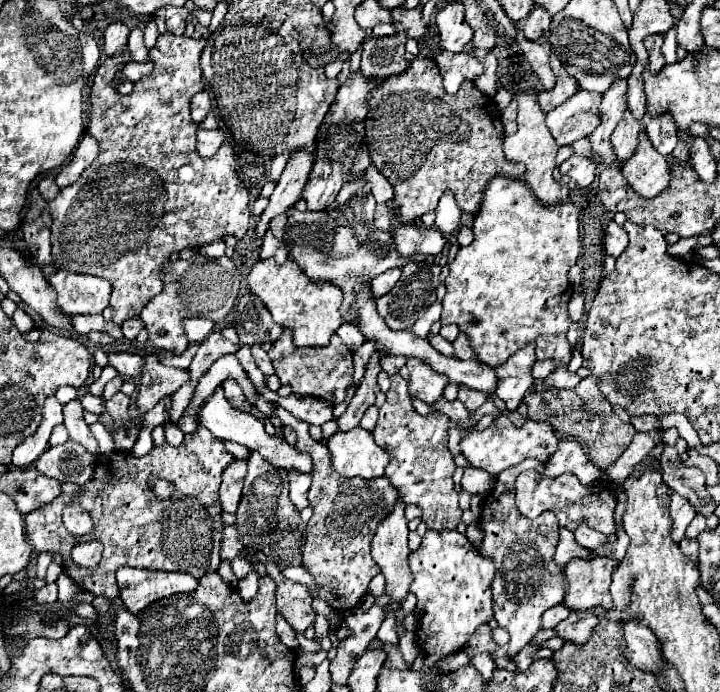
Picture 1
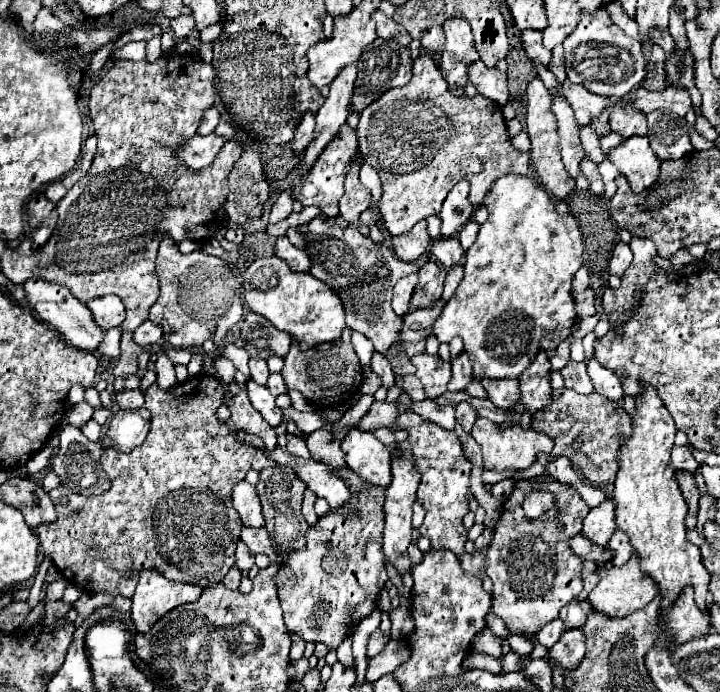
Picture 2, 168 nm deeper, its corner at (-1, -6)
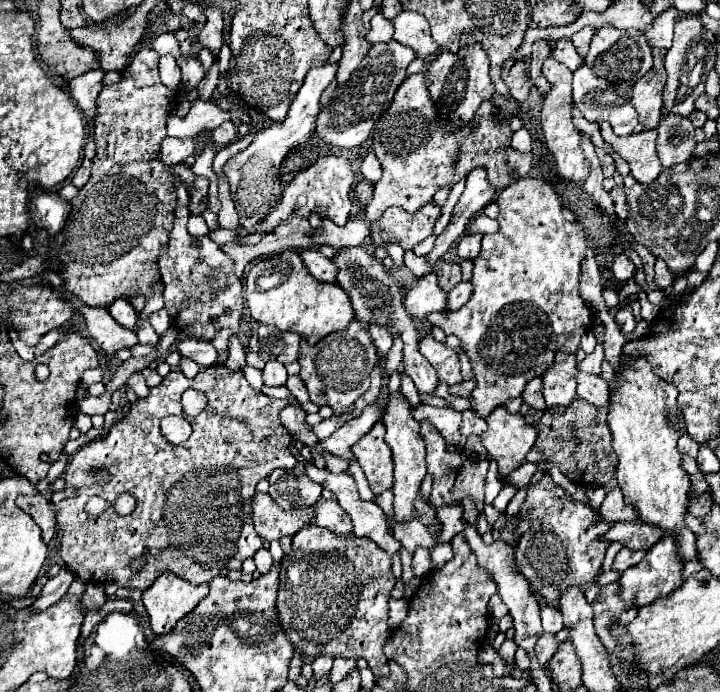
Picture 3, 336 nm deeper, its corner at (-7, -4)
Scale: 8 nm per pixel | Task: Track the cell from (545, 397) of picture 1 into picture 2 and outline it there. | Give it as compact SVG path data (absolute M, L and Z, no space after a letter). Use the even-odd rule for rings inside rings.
M556 389L552 393L552 403L532 415L532 429L552 437L554 449L550 455L540 453L538 463L548 467L558 457L568 457L572 467L580 471L582 479L592 485L604 485L616 477L618 461L616 453L622 439L632 433L632 419L616 401L610 401L598 393L580 395L572 389Z

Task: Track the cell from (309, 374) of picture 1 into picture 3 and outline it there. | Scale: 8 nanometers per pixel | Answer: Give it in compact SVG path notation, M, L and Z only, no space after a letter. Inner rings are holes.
M352 321L348 329L330 333L316 345L308 345L302 339L298 363L302 367L300 379L308 389L310 401L316 405L328 405L338 413L352 405L370 387L370 371L378 363L378 355L368 329L360 321Z

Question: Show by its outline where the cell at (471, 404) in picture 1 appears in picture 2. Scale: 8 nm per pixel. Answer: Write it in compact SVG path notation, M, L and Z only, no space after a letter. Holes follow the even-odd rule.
M460 403L460 405L456 405L456 421L462 425L462 429L464 429L466 433L472 431L476 419L478 419L478 413L476 413L476 409L474 409L470 403Z

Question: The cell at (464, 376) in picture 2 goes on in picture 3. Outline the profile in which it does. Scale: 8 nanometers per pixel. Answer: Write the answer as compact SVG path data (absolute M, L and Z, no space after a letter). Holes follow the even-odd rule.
M468 379L468 381L462 381L462 383L452 385L450 387L450 393L460 395L460 397L470 397L472 395L472 389L474 389L474 379Z

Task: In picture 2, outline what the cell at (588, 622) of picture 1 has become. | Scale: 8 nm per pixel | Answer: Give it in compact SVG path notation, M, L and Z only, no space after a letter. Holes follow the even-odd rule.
M570 629L560 635L554 647L548 651L550 663L562 669L576 669L584 657L584 633L580 629Z

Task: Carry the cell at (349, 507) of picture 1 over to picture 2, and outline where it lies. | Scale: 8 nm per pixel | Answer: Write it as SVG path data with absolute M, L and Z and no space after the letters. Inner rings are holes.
M334 469L334 471L350 485L350 489L354 489L354 497L350 499L350 505L344 505L344 509L330 511L328 515L320 517L320 521L314 527L308 527L304 549L292 551L274 577L278 599L284 609L286 629L290 633L298 633L304 641L324 643L330 651L336 651L342 639L352 635L358 623L376 609L376 597L388 581L384 557L382 557L384 487L372 487L364 483L350 469Z

